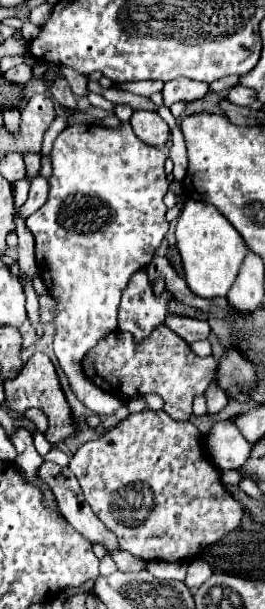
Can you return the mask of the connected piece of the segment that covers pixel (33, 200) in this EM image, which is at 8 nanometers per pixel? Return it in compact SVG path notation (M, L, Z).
M35 177L31 181L31 191L29 191L29 199L19 207L19 217L25 219L31 213L35 213L47 199L47 181L43 177Z

